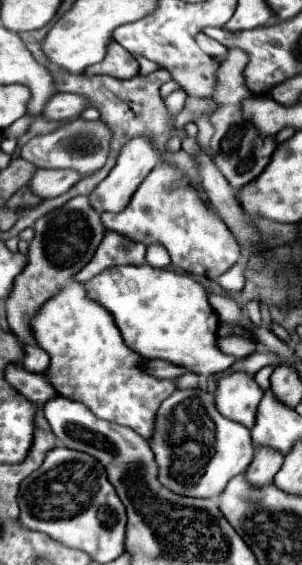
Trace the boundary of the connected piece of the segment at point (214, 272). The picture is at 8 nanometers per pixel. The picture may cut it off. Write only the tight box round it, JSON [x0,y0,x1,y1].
[101,164,239,280]

